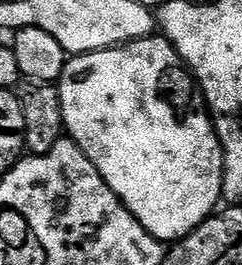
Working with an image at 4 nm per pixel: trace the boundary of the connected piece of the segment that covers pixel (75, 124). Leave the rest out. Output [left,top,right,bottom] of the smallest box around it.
[58,35,224,243]

